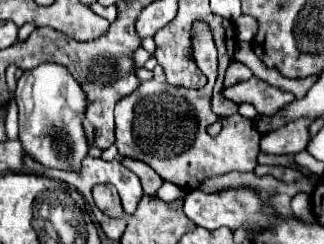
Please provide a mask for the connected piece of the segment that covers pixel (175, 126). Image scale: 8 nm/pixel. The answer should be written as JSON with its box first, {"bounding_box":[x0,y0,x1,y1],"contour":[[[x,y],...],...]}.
{"bounding_box":[115,21,259,189],"contour":[[[195,21],[191,29],[191,49],[197,67],[207,75],[203,89],[179,89],[171,91],[167,83],[149,79],[141,83],[135,93],[123,97],[115,105],[117,125],[117,149],[125,157],[135,157],[151,165],[163,181],[171,181],[179,187],[197,189],[203,179],[225,175],[231,171],[253,171],[257,167],[259,139],[249,119],[239,113],[231,119],[223,119],[223,131],[217,137],[207,133],[207,127],[219,121],[211,111],[211,89],[217,79],[217,49],[211,37],[211,27],[205,21]]]}

